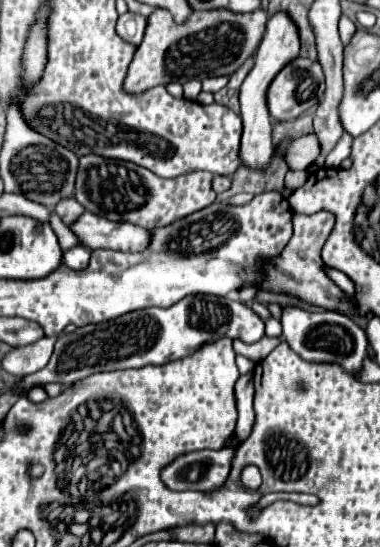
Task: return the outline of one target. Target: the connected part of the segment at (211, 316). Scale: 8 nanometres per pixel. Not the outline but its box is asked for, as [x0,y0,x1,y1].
[31,295,265,385]

